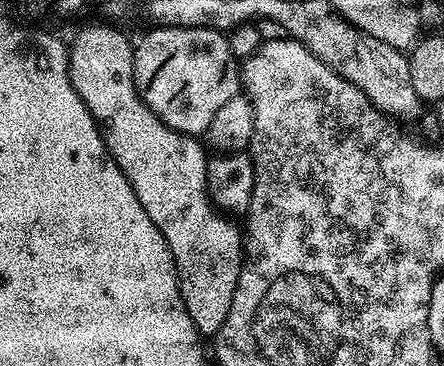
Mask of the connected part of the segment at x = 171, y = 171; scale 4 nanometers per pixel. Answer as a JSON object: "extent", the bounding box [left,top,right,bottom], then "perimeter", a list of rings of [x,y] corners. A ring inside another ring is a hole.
{"extent":[67,26,245,336],"perimeter":[[[111,26],[85,27],[72,42],[69,42],[67,67],[69,68],[69,76],[71,77],[73,88],[77,92],[77,96],[81,96],[85,108],[89,108],[89,112],[99,124],[103,135],[103,144],[106,146],[108,154],[111,155],[111,159],[117,164],[117,168],[121,168],[125,180],[129,180],[133,192],[137,192],[137,200],[141,200],[141,208],[145,208],[145,212],[149,212],[149,220],[153,220],[153,224],[157,224],[161,236],[169,244],[169,252],[175,261],[175,270],[179,273],[179,291],[183,297],[185,312],[189,312],[189,320],[193,320],[193,324],[199,330],[200,335],[213,336],[221,328],[221,324],[225,324],[225,316],[229,316],[229,304],[233,304],[233,292],[237,292],[237,280],[241,276],[241,268],[243,267],[243,244],[245,238],[241,233],[240,227],[238,230],[231,223],[234,221],[230,217],[217,212],[215,207],[211,205],[211,197],[207,195],[207,160],[209,154],[205,149],[204,143],[198,137],[182,134],[166,126],[141,100],[141,96],[135,90],[135,47],[132,39],[127,39],[121,31],[114,30]]]}

